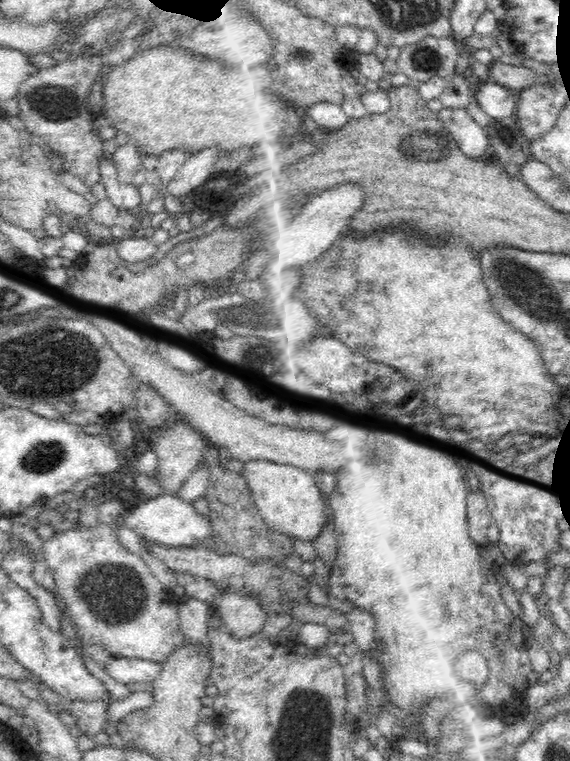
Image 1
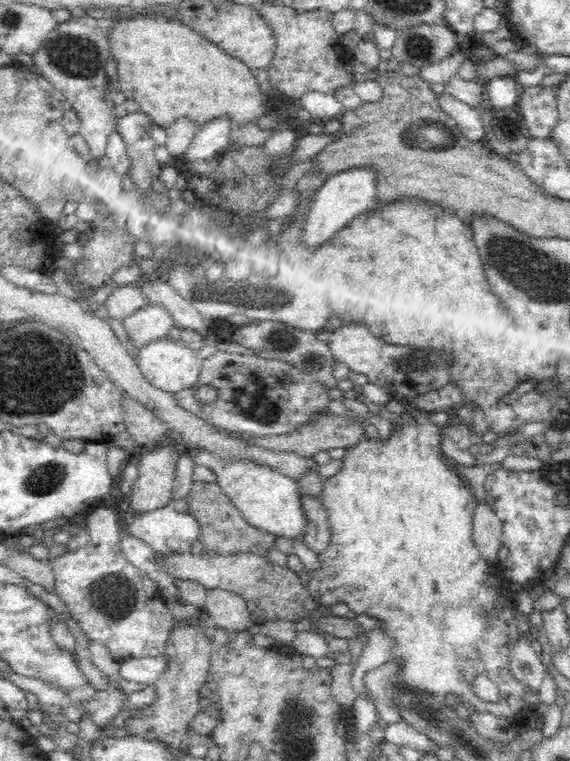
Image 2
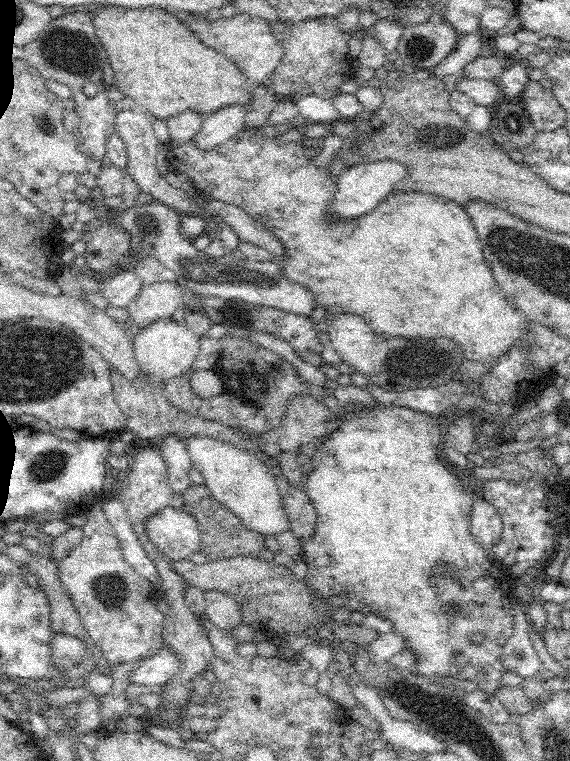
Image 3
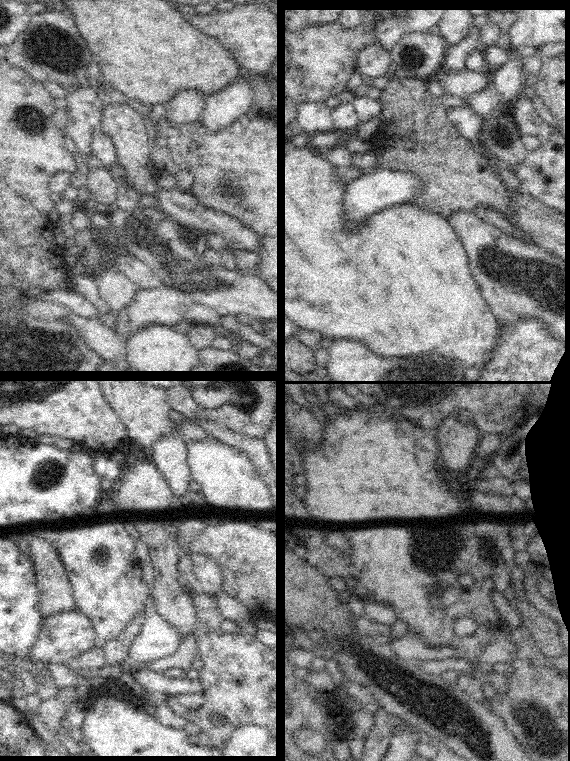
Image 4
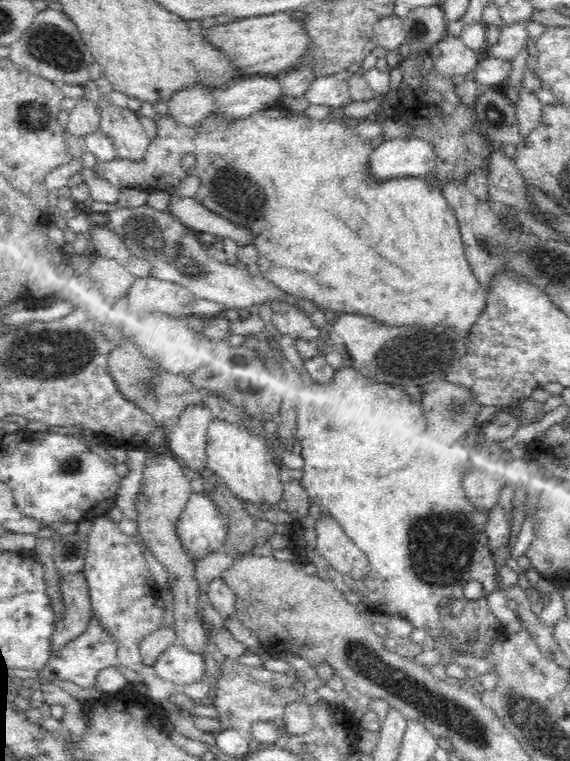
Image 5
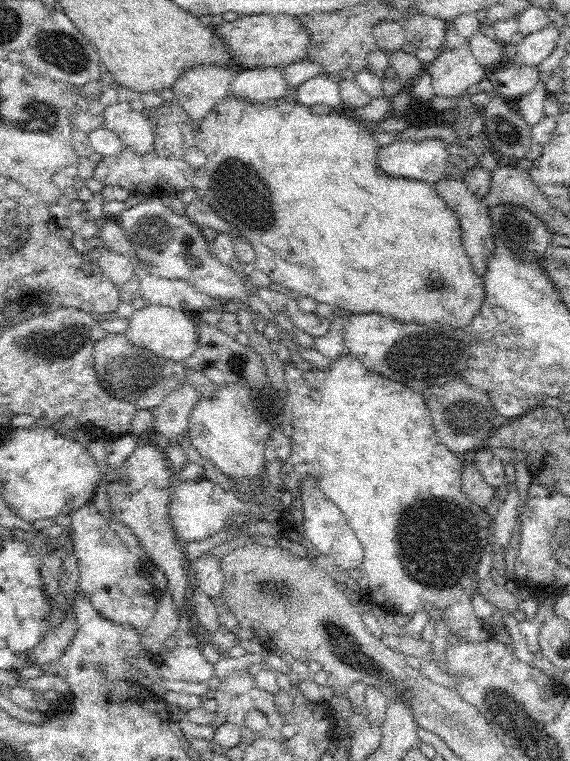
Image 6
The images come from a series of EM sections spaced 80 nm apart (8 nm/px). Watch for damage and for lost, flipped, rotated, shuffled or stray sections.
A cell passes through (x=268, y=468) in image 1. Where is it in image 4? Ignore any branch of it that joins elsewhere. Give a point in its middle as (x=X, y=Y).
(x=230, y=482)

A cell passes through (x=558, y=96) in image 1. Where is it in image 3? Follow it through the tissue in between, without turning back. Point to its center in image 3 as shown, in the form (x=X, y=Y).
(x=546, y=114)

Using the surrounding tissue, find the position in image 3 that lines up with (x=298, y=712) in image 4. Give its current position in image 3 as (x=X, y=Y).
(x=302, y=720)

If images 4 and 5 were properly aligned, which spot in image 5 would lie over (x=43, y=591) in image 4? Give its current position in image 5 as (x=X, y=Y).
(x=62, y=613)

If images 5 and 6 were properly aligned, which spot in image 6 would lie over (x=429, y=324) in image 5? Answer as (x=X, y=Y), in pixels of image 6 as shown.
(x=433, y=327)

